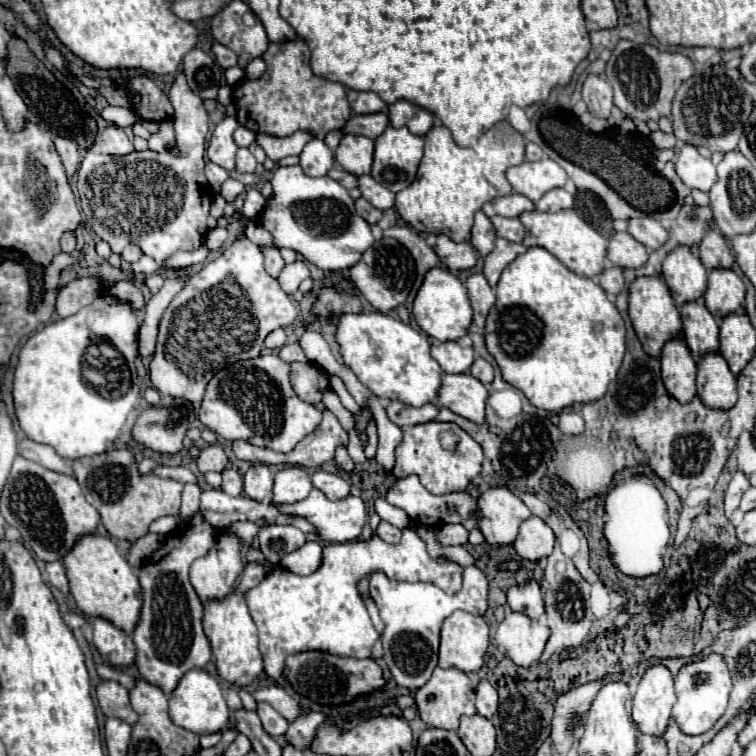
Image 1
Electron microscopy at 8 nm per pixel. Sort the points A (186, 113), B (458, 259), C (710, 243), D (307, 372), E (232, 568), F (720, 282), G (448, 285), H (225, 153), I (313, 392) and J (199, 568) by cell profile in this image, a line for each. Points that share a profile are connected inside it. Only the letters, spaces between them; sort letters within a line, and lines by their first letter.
A
B
C
D I
E J
F
G
H

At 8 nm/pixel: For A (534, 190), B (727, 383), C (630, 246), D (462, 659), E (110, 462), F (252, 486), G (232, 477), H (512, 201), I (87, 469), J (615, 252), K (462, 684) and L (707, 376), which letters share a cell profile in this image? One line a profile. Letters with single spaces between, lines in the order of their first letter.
A
B L
C J
D
E I
F
G
H
K

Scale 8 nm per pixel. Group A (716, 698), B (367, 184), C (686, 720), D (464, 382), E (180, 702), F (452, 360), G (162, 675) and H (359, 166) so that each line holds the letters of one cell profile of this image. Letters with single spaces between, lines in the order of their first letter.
A C
B
D
E
F
G
H

